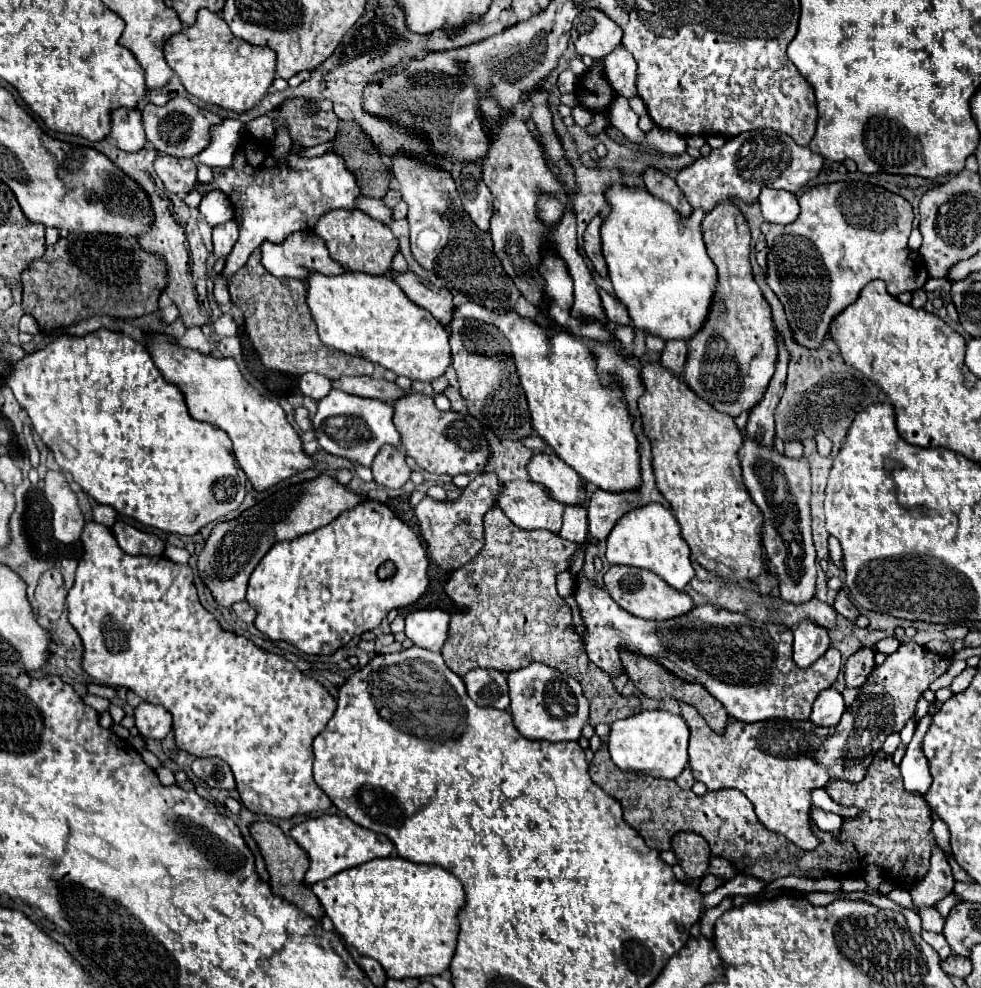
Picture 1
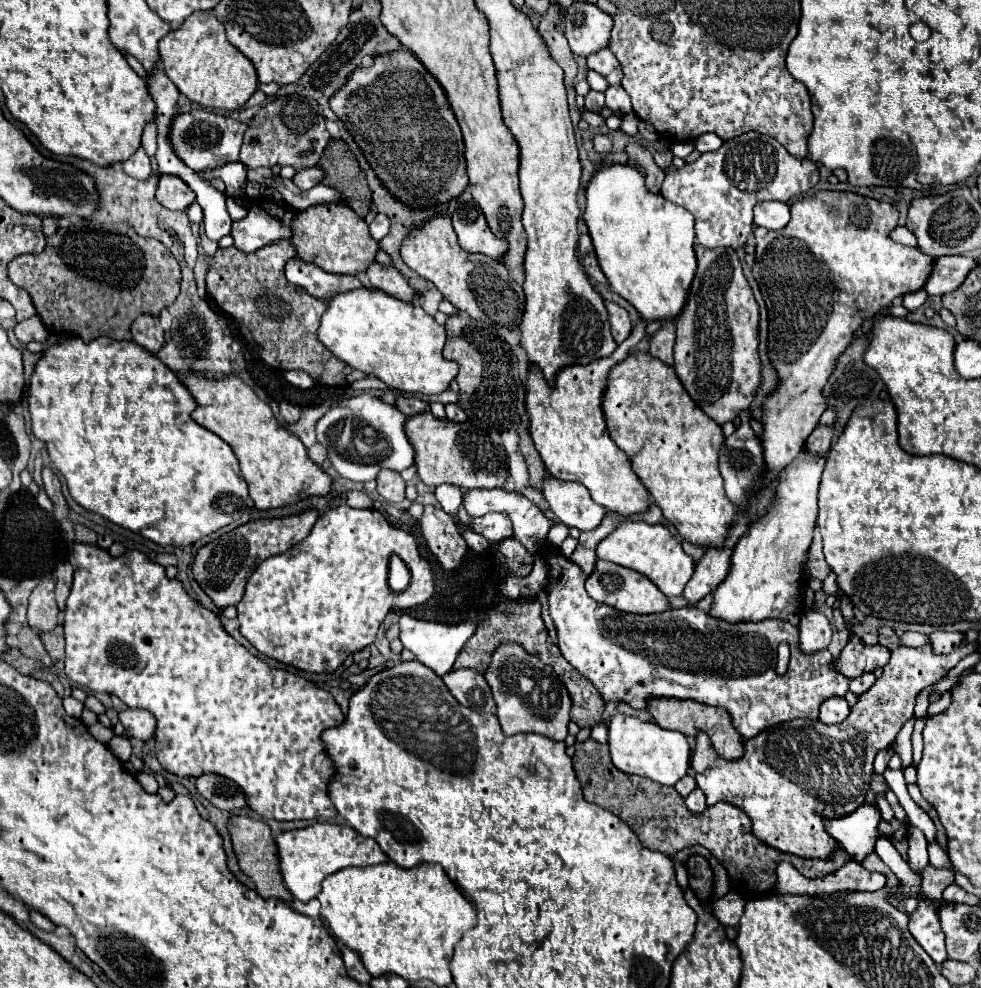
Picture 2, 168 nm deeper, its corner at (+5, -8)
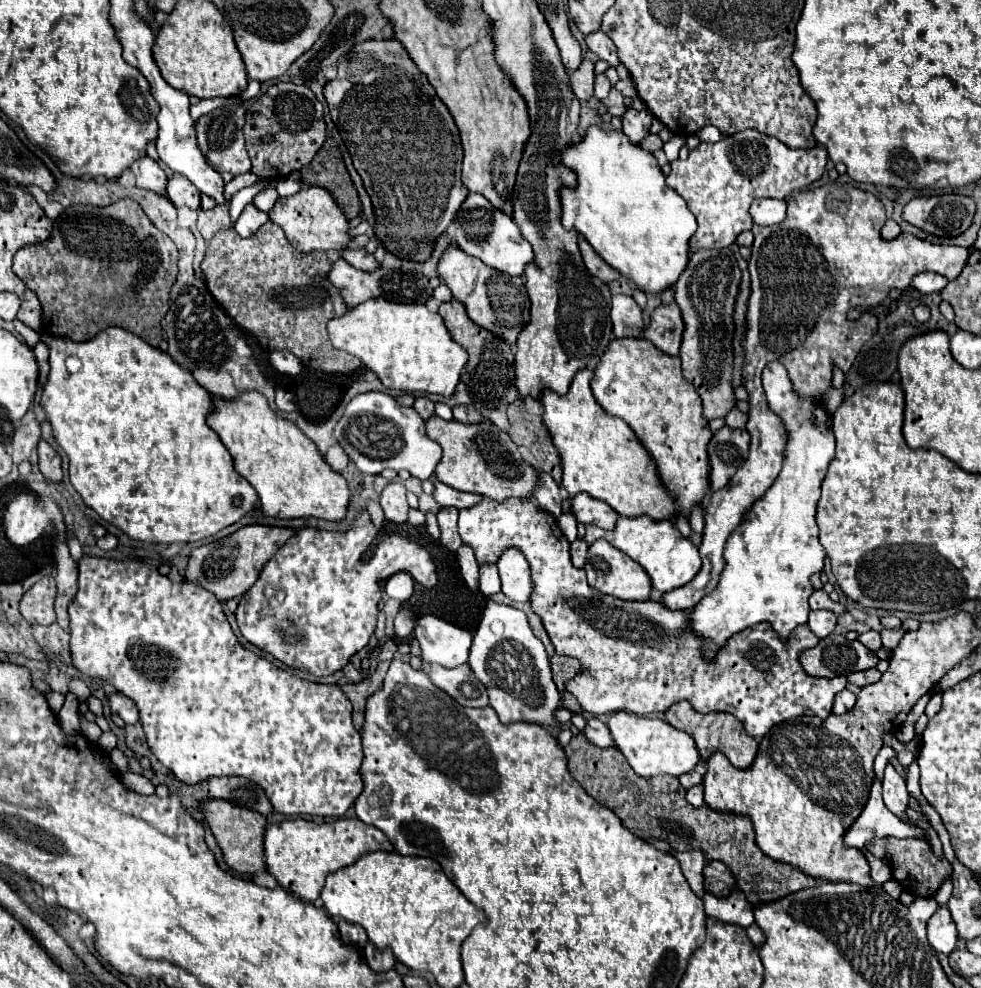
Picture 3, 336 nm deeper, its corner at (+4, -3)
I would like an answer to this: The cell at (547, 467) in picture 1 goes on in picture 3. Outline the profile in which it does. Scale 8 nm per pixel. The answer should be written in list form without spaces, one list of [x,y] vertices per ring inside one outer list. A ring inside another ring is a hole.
[[[578,493],[570,499],[570,511],[584,525],[596,525],[602,529],[614,529],[618,513],[604,501],[594,499],[586,493]]]

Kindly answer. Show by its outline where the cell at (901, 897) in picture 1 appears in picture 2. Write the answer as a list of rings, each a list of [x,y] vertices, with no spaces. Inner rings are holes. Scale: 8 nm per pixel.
[[[919,900],[917,910],[911,914],[909,930],[913,938],[921,944],[921,948],[935,960],[937,966],[941,966],[947,958],[945,950],[945,934],[939,924],[939,916],[931,904],[925,900]]]

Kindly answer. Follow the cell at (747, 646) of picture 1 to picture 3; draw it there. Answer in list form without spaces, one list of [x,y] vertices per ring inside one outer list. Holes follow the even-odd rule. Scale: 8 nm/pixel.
[[[484,499],[478,505],[460,511],[458,529],[462,541],[474,549],[478,563],[496,563],[502,549],[512,545],[526,555],[532,569],[532,579],[536,583],[536,589],[532,593],[532,609],[542,617],[544,627],[556,647],[556,653],[576,657],[580,661],[580,673],[566,683],[566,689],[578,699],[582,709],[592,715],[614,711],[628,711],[636,715],[664,713],[672,703],[686,699],[700,713],[732,713],[736,719],[742,721],[750,737],[760,739],[768,733],[772,725],[780,721],[788,721],[800,715],[826,719],[832,713],[834,695],[846,689],[846,677],[818,679],[806,675],[806,671],[802,669],[802,651],[820,643],[820,639],[806,625],[796,627],[788,643],[784,645],[772,625],[764,621],[732,635],[726,645],[716,651],[712,661],[704,659],[704,639],[690,629],[690,609],[670,611],[656,601],[622,601],[592,589],[586,581],[584,569],[574,567],[570,559],[570,543],[560,531],[556,519],[546,511],[540,511],[536,501],[532,499],[506,499],[502,503],[494,499]]]

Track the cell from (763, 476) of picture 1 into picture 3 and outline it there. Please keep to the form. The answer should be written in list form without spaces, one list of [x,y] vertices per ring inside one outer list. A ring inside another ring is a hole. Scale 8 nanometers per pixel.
[[[722,427],[714,433],[708,443],[710,455],[710,485],[712,491],[718,491],[730,483],[732,475],[742,467],[748,455],[750,435],[746,429]]]

